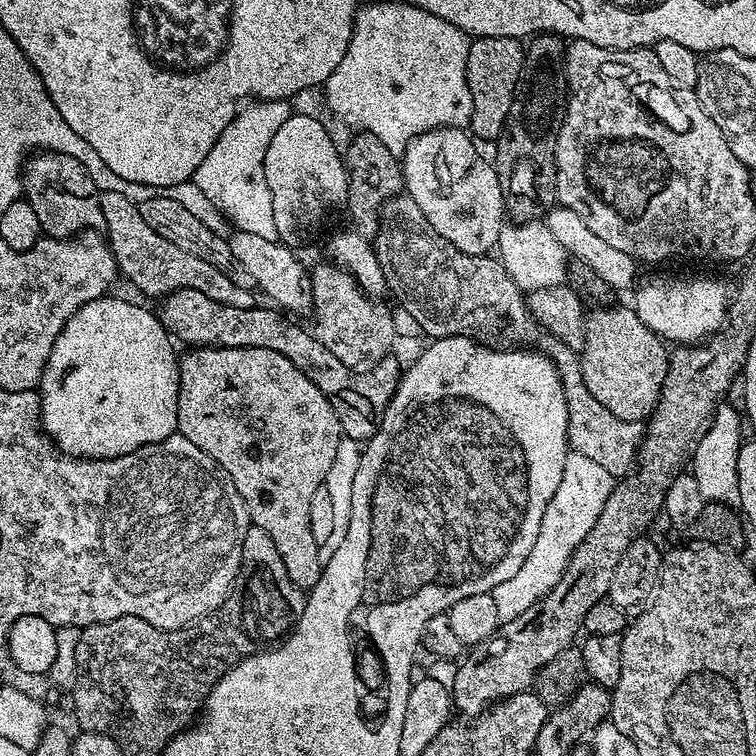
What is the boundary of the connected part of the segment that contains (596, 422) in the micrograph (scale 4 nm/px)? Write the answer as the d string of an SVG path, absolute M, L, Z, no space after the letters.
M549 339L547 343L543 345L542 351L560 372L562 390L566 394L569 449L598 462L598 466L603 466L613 478L627 476L635 465L636 453L640 451L645 425L639 420L623 420L610 414L610 410L606 410L606 406L602 406L602 402L598 402L598 398L594 398L594 394L586 390L578 353L554 339Z

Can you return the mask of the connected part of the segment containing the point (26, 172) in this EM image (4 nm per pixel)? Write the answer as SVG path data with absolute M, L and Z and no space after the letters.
M37 151L25 159L22 169L22 196L34 206L41 233L53 240L79 236L100 215L100 198L96 183L84 169L84 164L70 154Z

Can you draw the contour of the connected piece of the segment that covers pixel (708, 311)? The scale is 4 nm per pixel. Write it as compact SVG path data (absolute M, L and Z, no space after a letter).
M656 276L642 284L635 289L636 313L665 342L673 340L676 346L699 344L720 331L728 319L730 292L716 280L704 276L688 276L685 280L680 276Z

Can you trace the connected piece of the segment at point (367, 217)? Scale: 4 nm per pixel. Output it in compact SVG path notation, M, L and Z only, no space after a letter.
M360 132L343 149L344 169L348 171L348 203L346 211L352 215L351 227L363 236L375 237L379 230L381 205L392 197L401 195L404 173L401 161L374 134Z

